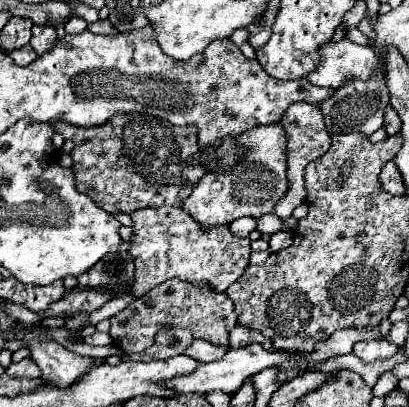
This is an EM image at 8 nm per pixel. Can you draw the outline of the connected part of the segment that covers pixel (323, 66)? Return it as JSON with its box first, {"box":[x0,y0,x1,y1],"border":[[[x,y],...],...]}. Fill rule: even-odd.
{"box":[306,37,380,87],"border":[[[344,37],[338,43],[328,43],[320,49],[320,65],[306,79],[318,87],[342,87],[350,79],[368,81],[380,61],[372,45],[356,45]]]}

